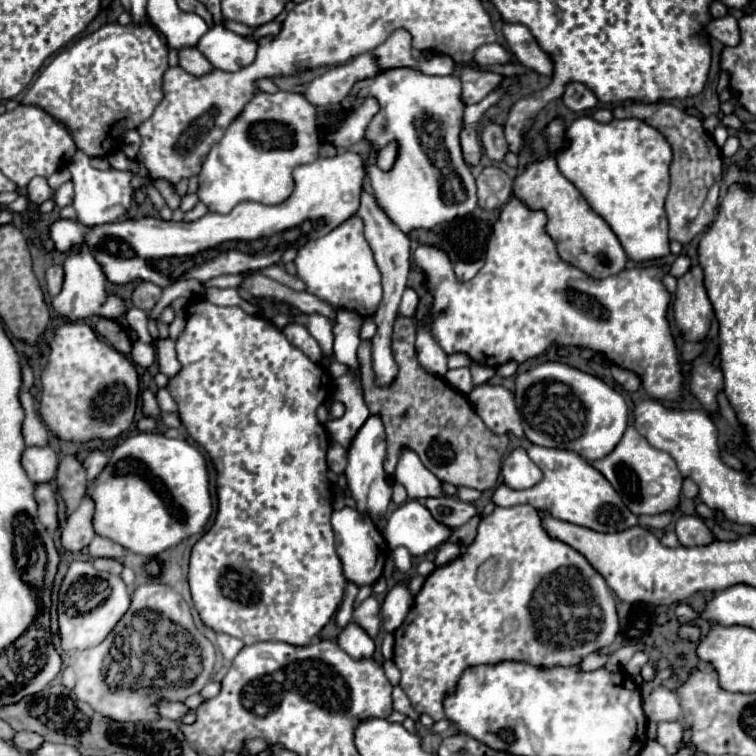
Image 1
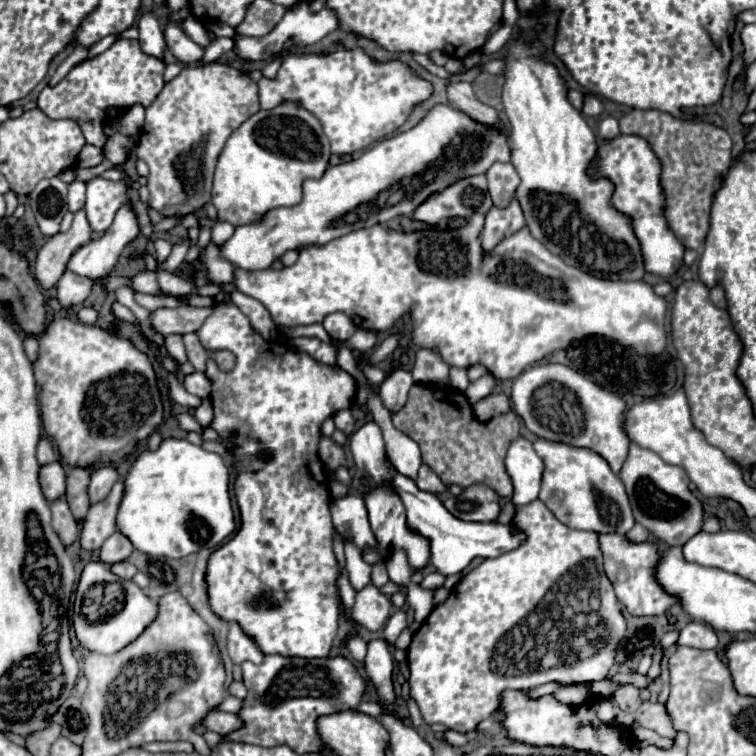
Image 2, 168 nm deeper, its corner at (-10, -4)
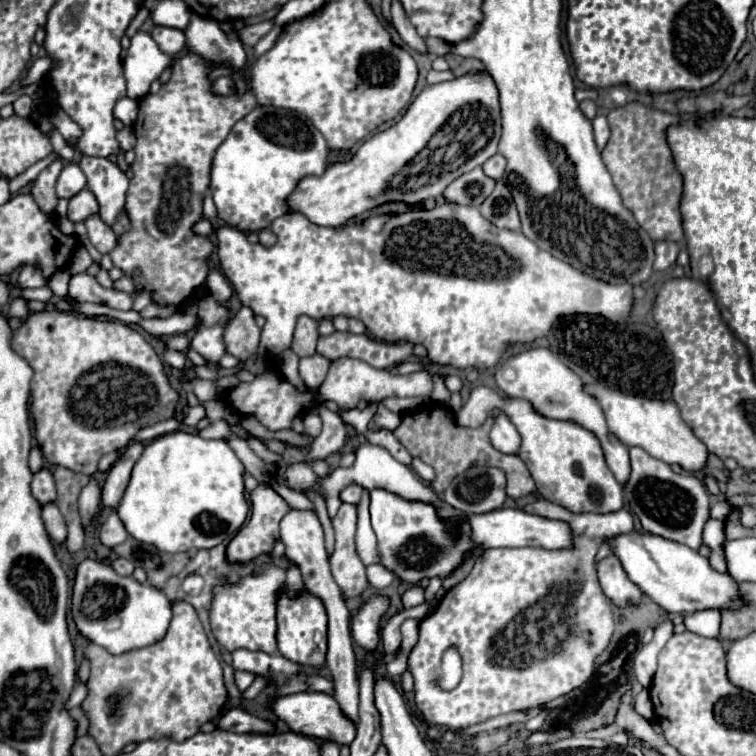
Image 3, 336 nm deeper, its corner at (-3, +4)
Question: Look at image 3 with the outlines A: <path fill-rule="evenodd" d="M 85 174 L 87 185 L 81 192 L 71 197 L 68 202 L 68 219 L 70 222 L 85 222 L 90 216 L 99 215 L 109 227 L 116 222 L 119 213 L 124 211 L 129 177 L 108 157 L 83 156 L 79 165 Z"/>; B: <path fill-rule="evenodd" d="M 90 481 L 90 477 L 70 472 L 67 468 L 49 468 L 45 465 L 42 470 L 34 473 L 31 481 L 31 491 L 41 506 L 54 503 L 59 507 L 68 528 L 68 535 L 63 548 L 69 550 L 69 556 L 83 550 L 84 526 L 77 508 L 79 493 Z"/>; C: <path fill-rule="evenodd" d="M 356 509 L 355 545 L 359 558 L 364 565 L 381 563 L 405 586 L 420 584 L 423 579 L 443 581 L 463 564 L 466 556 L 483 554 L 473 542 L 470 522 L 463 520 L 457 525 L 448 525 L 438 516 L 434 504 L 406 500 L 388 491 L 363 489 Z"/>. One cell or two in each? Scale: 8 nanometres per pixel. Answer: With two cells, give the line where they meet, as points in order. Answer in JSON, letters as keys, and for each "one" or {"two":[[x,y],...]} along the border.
{"A":{"two":[[86,186],[95,196],[99,206],[99,214]]},"B":{"two":[[51,468],[56,492],[54,503]]},"C":{"two":[[370,491],[369,516],[375,535],[376,552],[380,562]]}}

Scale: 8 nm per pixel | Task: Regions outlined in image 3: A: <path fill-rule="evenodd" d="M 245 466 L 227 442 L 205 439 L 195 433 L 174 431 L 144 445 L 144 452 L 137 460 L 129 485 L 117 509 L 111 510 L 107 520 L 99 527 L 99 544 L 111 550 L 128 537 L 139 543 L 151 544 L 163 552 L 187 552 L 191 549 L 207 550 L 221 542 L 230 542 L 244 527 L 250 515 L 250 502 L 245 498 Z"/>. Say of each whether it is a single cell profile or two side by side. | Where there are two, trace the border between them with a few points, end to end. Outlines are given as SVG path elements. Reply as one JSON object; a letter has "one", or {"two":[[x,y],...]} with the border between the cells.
{"A":{"two":[[116,509],[118,518],[130,536]]}}

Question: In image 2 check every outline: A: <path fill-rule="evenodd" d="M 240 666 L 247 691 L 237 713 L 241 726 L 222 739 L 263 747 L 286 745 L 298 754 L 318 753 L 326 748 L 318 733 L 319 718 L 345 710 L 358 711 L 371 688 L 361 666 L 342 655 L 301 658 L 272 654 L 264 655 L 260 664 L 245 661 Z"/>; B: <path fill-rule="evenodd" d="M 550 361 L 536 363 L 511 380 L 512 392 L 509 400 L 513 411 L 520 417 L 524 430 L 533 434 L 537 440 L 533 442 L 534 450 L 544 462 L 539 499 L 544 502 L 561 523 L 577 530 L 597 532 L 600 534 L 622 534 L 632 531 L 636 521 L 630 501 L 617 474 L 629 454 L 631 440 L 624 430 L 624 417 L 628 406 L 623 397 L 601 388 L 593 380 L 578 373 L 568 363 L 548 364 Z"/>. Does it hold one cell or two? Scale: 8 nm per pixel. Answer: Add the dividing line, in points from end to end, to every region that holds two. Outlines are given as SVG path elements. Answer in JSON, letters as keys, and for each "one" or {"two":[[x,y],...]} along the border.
{"A":"one","B":{"two":[[537,438],[592,449],[616,475]]}}

